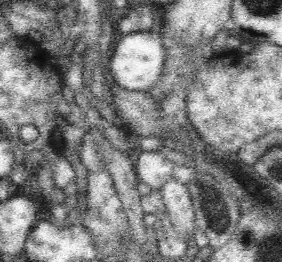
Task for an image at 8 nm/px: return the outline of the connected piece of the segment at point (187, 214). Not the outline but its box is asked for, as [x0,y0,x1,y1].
[161,177,195,236]

